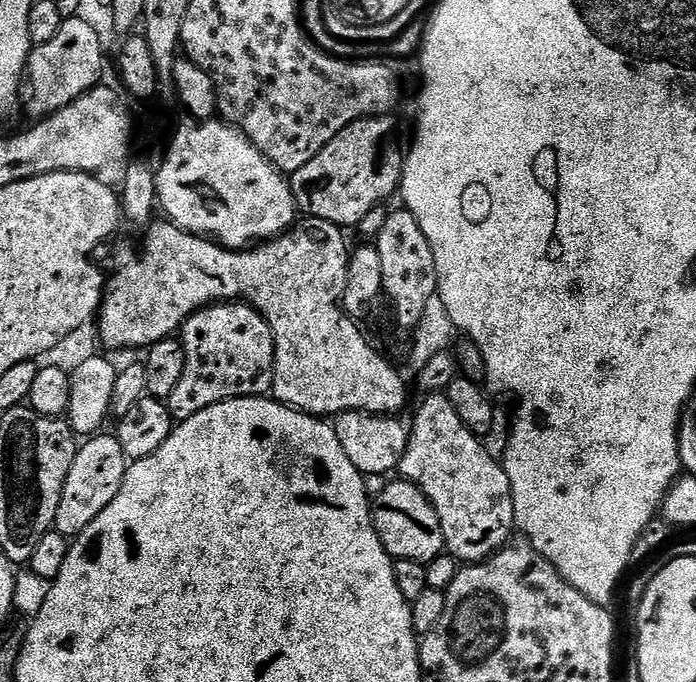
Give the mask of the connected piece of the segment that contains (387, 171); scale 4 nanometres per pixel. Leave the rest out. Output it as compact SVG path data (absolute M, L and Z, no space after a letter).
M395 115L367 116L356 120L346 130L342 130L333 140L326 142L306 166L302 166L296 172L291 173L290 183L292 193L296 199L297 209L316 220L325 220L328 226L339 226L348 230L351 224L360 224L383 200L397 195L400 178L404 175L405 149L400 149L400 124Z

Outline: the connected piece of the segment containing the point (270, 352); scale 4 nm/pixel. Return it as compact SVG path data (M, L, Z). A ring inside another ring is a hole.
M225 302L203 308L185 322L182 343L186 370L166 400L173 421L194 418L194 414L218 402L271 393L272 374L276 370L276 339L264 320L264 313L257 312L252 305Z

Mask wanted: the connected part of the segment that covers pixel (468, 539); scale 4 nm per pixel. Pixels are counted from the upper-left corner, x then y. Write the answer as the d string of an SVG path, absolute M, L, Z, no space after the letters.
M430 392L423 397L420 409L416 412L408 428L408 445L398 469L399 475L411 484L417 484L434 506L440 519L444 547L447 555L461 565L480 564L499 552L513 539L516 519L514 518L514 498L510 490L510 478L503 463L496 460L480 445L481 437L467 428L462 422L450 398L444 392Z

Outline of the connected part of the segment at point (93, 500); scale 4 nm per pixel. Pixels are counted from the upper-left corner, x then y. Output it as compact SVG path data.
M97 434L85 439L76 449L74 466L70 466L70 474L66 474L66 486L62 490L62 502L58 502L55 531L69 538L80 535L114 498L118 498L118 490L122 490L124 475L128 473L130 463L124 455L119 439L115 435Z

